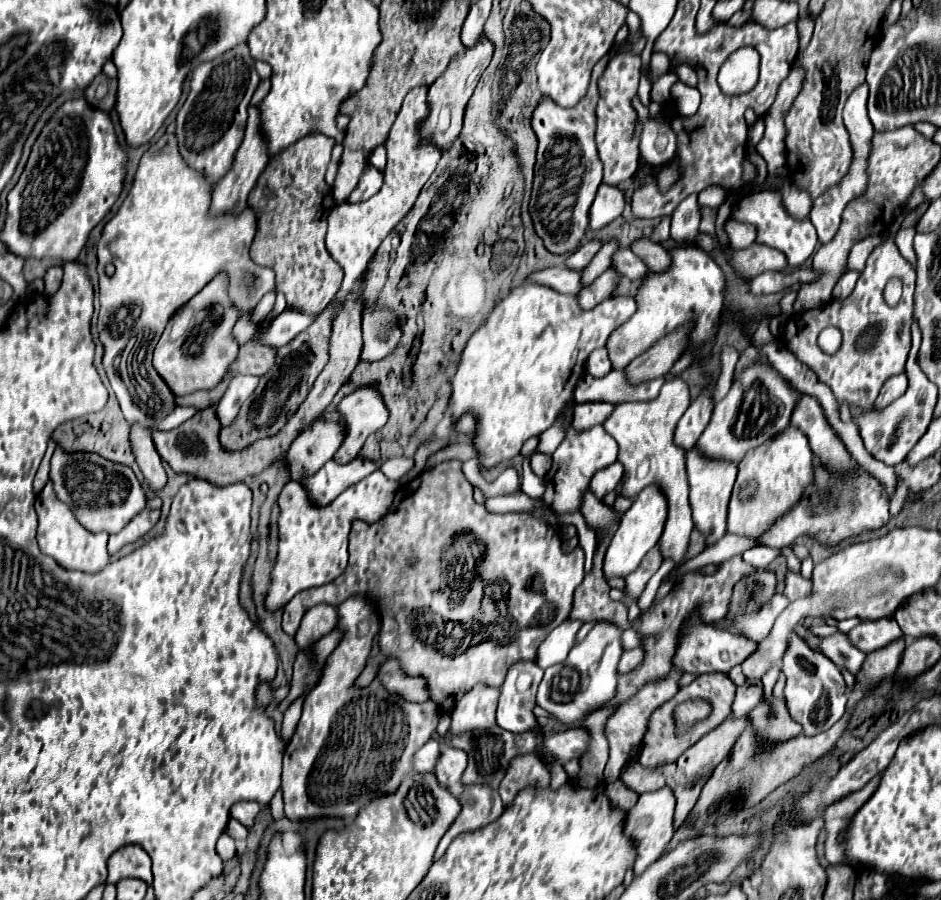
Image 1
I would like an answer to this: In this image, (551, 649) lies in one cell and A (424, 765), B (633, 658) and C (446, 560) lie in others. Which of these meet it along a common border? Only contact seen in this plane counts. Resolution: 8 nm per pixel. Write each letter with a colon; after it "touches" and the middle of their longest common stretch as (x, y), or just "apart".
A: apart
B: apart
C: touches (547, 636)

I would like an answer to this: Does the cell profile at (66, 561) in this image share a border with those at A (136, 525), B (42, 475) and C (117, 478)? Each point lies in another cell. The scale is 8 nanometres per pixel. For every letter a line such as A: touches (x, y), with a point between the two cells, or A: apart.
A: touches (107, 545)
B: touches (42, 487)
C: touches (72, 511)

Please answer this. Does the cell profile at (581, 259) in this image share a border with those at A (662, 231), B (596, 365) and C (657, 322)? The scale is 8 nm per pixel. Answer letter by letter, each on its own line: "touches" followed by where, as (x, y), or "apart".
A: apart
B: apart
C: apart

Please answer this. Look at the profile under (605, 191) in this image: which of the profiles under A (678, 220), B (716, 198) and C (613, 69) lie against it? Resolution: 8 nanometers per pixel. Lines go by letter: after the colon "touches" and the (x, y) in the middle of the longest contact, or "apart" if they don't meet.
A: apart
B: apart
C: touches (609, 184)

